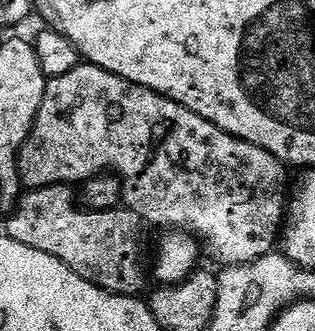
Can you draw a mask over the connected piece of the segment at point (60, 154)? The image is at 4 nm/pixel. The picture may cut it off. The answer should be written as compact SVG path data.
M81 63L70 71L66 71L64 75L58 75L49 80L46 95L42 99L42 107L38 111L38 119L34 123L26 143L20 149L20 176L25 186L39 187L57 183L73 183L72 181L83 183L105 171L114 171L116 176L123 180L124 196L122 201L127 208L133 209L149 226L161 225L164 231L187 231L191 233L197 241L202 243L207 252L208 249L212 252L213 259L220 264L220 267L254 263L258 259L262 259L267 253L273 252L281 240L284 214L288 208L290 196L289 170L284 162L279 161L270 151L266 151L249 141L243 141L241 137L235 137L233 133L228 133L224 129L219 129L214 123L202 119L202 115L198 115L193 109L179 105L170 97L163 97L161 93L156 93L152 89L135 85L133 81L127 81L126 78L106 71L97 65Z

